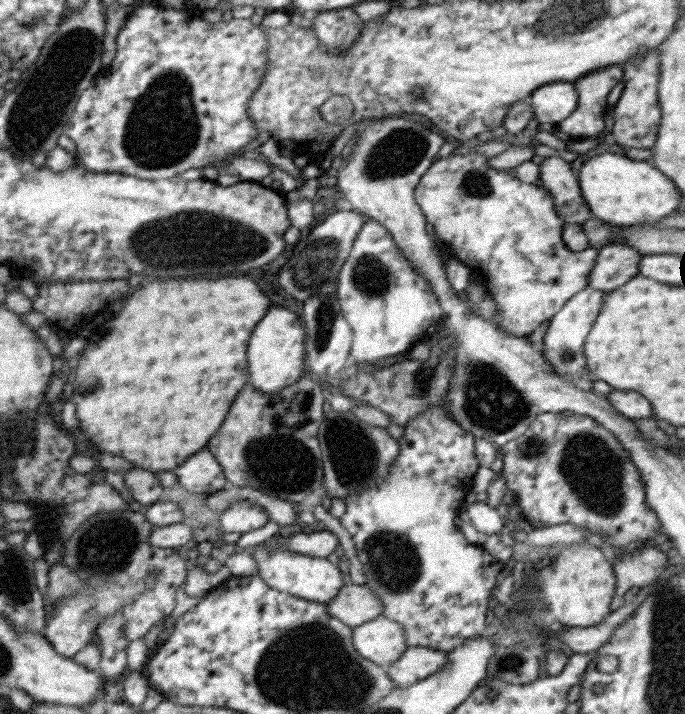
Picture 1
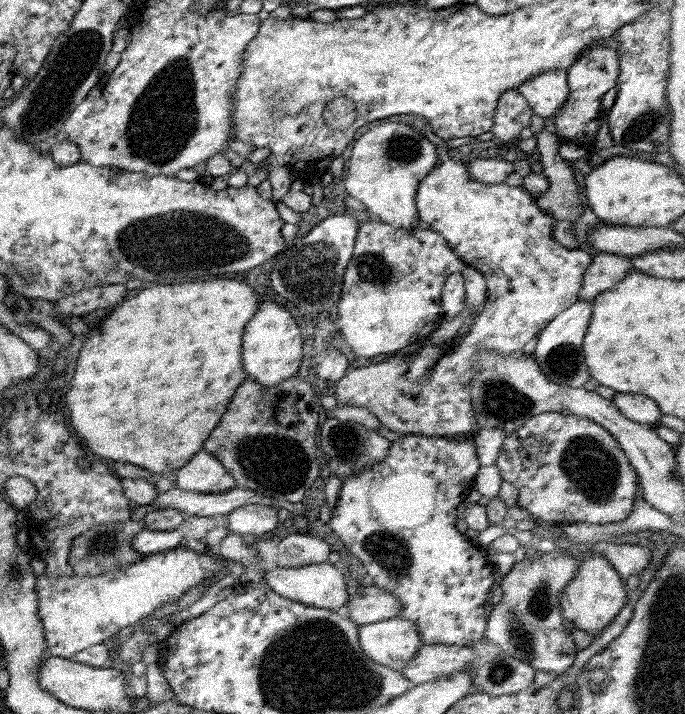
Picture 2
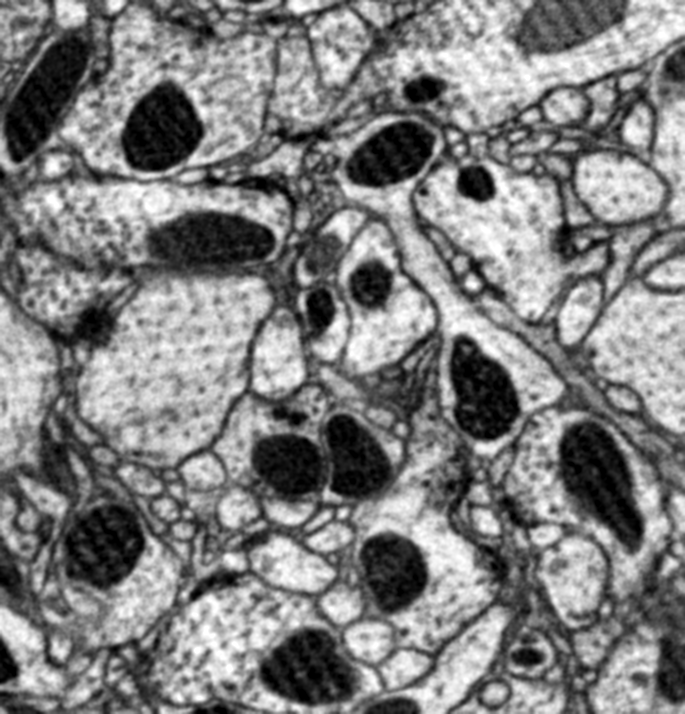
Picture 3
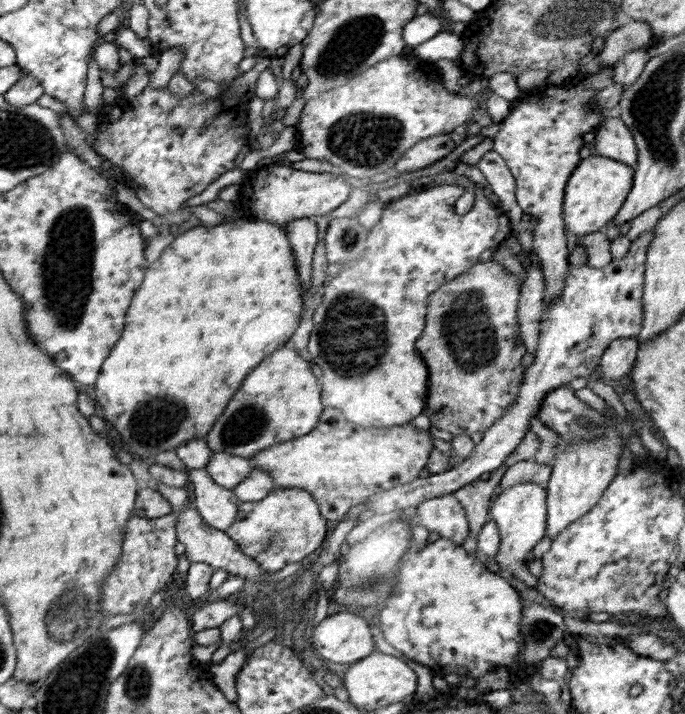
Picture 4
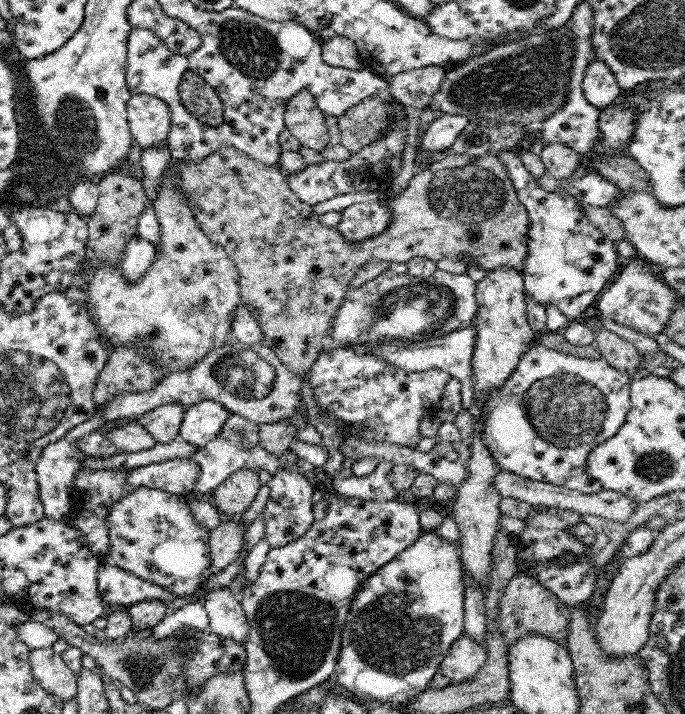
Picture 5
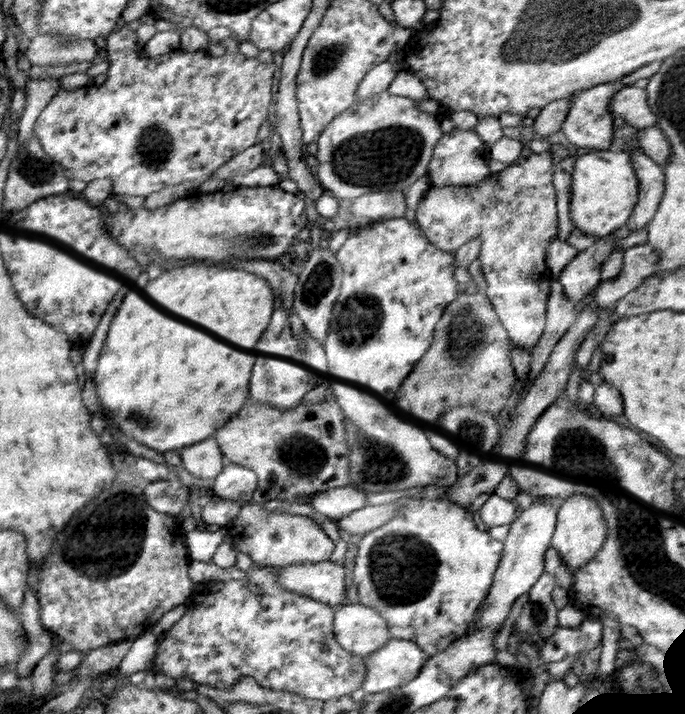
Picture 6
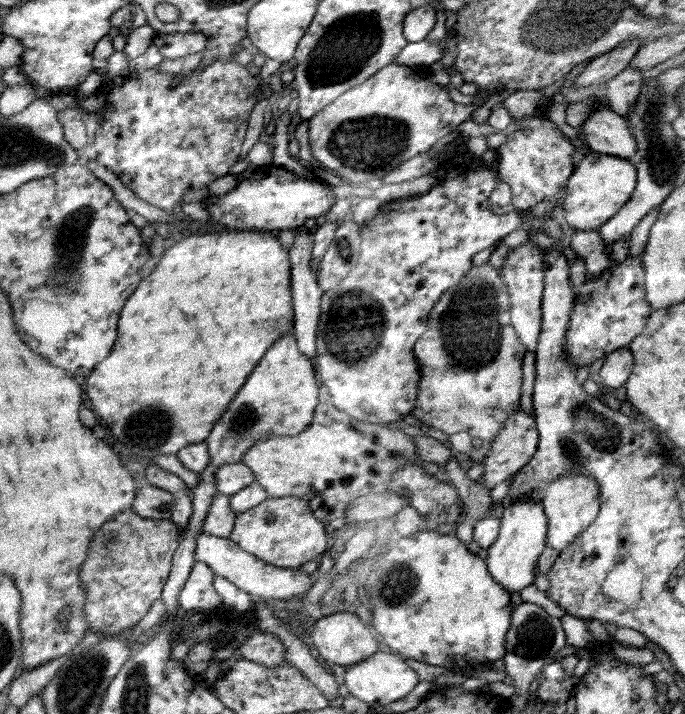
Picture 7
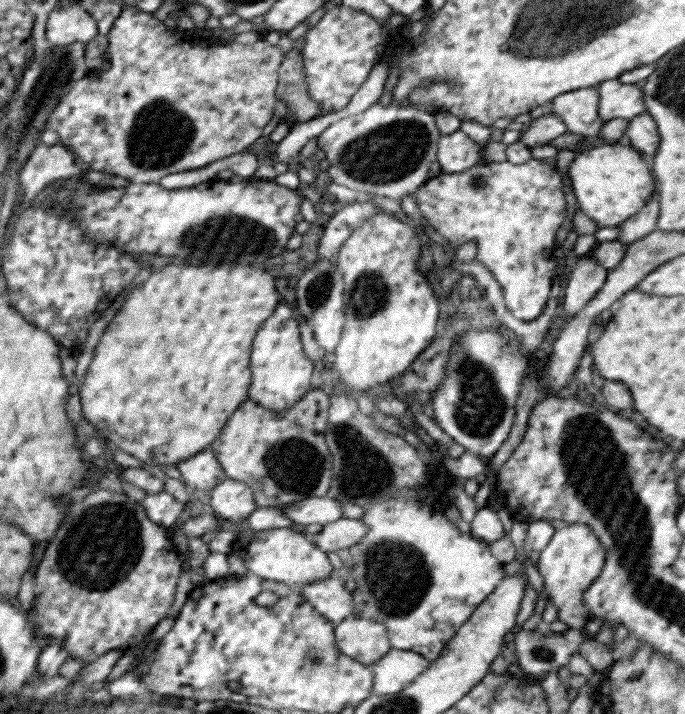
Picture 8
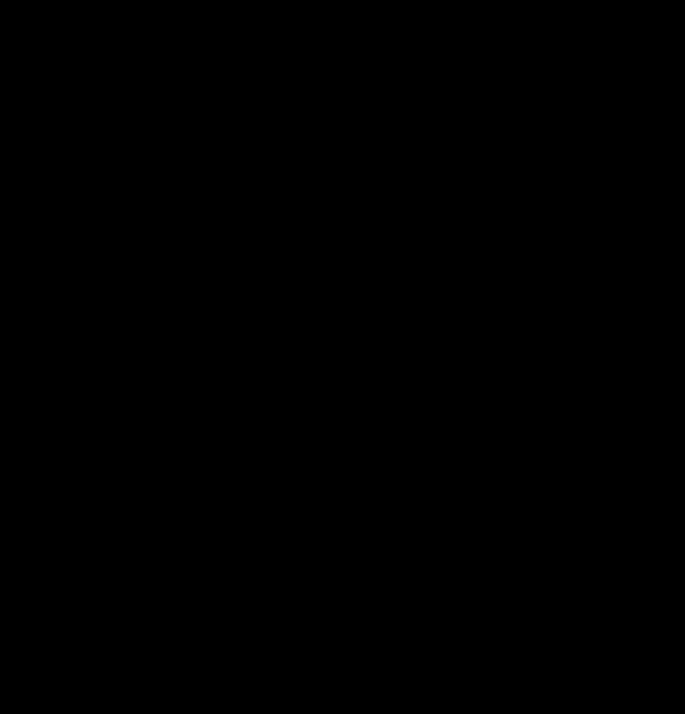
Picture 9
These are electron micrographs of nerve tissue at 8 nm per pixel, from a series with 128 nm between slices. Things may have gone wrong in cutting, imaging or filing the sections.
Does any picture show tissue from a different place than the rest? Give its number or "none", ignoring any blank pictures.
5

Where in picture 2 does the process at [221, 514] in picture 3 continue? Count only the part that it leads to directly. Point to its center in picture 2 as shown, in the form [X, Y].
[251, 519]

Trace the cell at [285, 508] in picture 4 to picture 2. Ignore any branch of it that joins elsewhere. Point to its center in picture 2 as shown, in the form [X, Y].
[322, 585]

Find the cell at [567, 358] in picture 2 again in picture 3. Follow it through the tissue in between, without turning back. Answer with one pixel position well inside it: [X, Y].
[584, 302]

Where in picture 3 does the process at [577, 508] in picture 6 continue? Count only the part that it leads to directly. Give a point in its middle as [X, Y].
[574, 573]

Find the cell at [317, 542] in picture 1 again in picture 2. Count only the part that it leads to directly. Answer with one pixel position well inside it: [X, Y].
[297, 550]

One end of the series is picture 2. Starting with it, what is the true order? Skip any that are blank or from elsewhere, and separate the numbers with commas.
2, 1, 3, 8, 6, 7, 4

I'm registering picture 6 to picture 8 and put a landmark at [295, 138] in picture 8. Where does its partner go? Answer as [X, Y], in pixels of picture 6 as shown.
[292, 145]

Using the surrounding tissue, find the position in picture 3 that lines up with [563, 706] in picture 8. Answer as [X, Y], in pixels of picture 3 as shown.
[563, 706]

